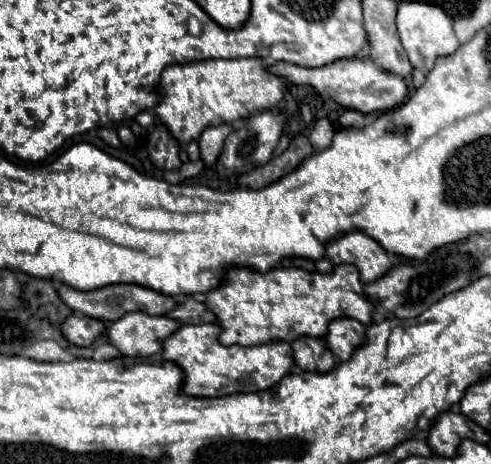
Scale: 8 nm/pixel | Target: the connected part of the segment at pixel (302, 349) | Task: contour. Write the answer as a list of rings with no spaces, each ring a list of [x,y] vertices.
[[[298,338],[290,346],[294,350],[294,362],[296,362],[296,366],[300,370],[306,370],[306,372],[316,372],[316,360],[314,360],[312,350],[306,346],[306,342],[302,338]]]

